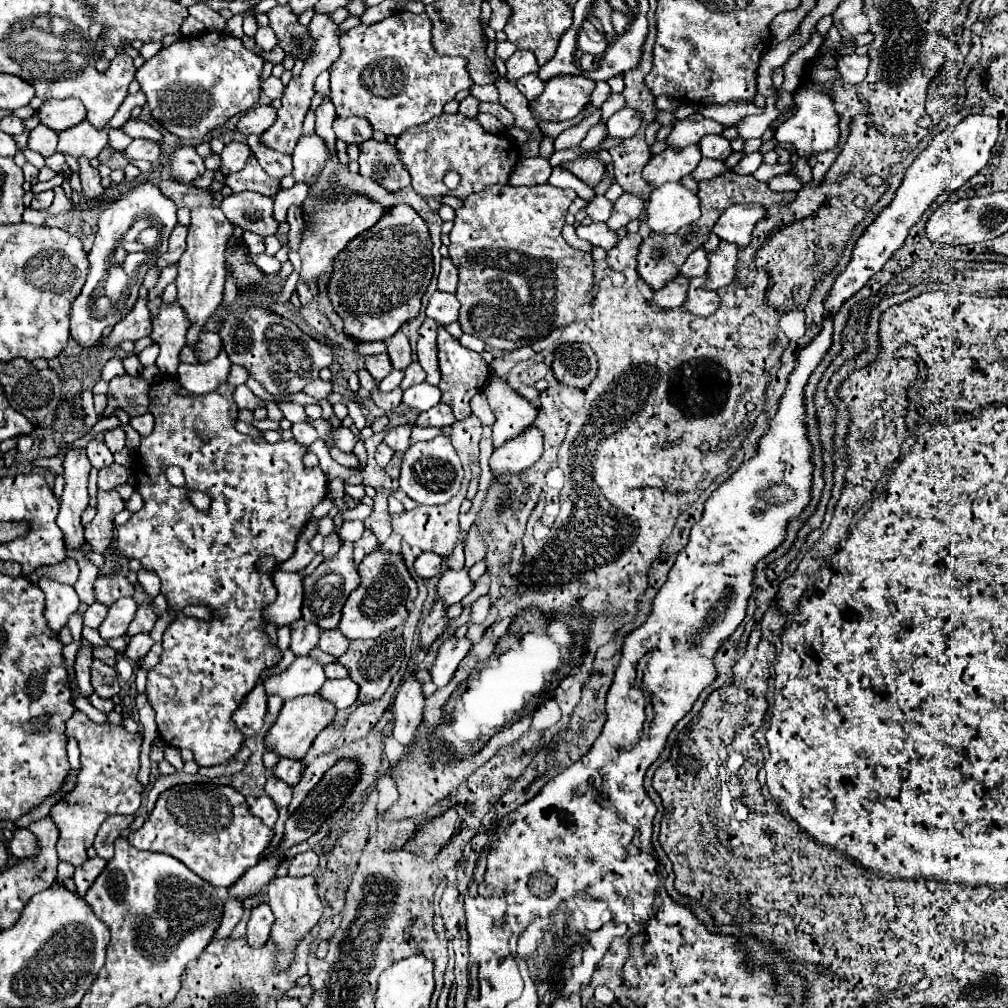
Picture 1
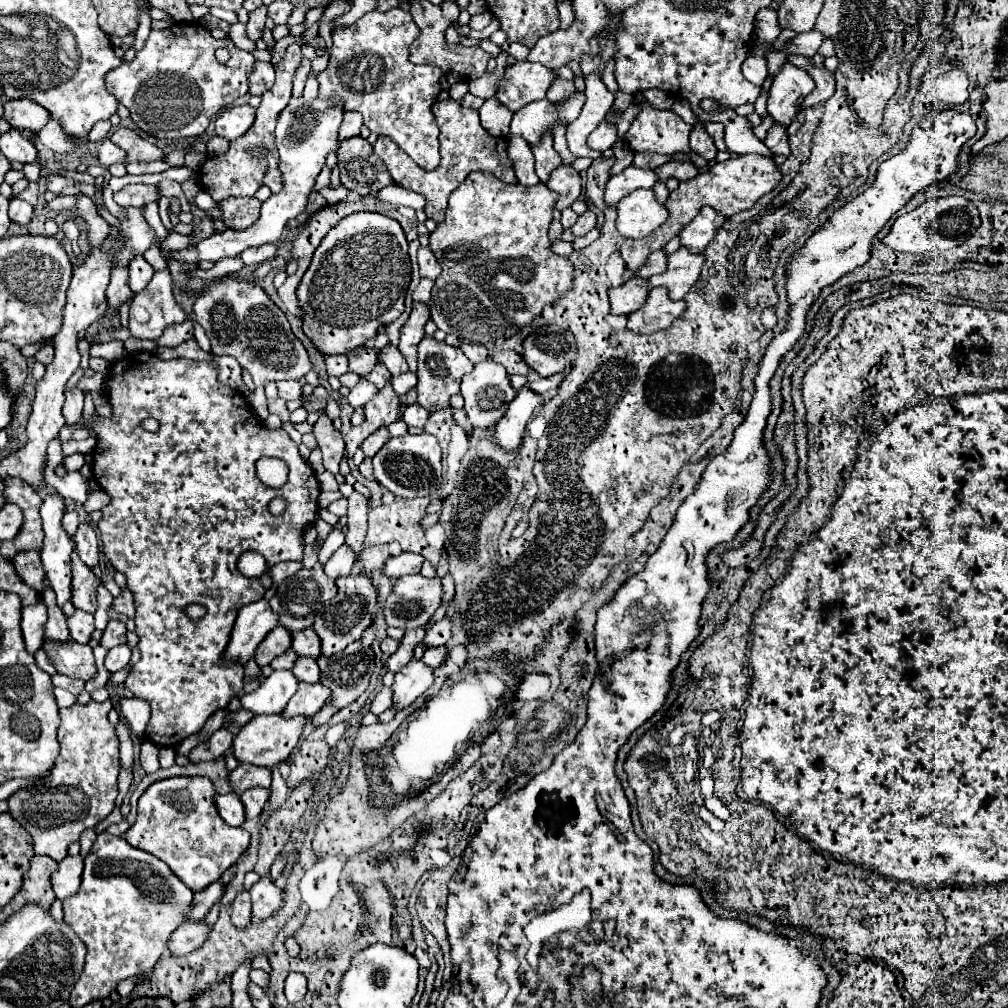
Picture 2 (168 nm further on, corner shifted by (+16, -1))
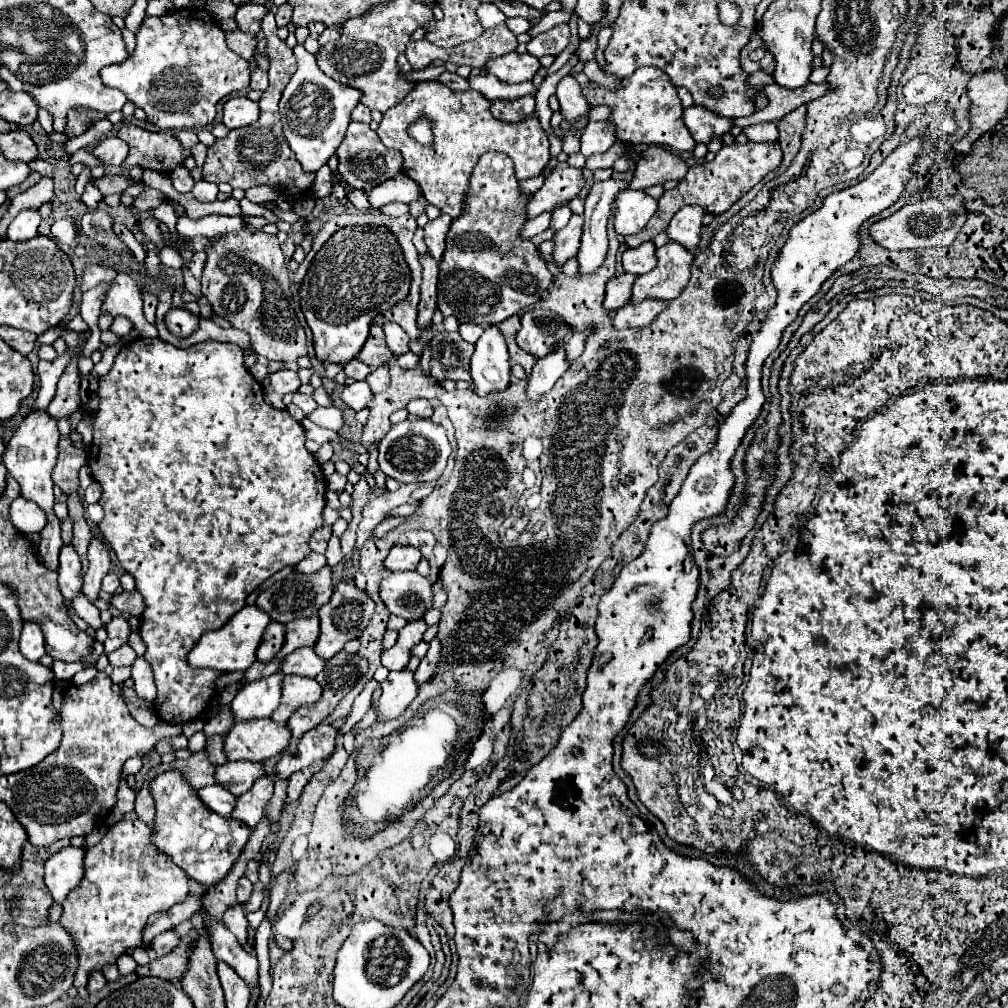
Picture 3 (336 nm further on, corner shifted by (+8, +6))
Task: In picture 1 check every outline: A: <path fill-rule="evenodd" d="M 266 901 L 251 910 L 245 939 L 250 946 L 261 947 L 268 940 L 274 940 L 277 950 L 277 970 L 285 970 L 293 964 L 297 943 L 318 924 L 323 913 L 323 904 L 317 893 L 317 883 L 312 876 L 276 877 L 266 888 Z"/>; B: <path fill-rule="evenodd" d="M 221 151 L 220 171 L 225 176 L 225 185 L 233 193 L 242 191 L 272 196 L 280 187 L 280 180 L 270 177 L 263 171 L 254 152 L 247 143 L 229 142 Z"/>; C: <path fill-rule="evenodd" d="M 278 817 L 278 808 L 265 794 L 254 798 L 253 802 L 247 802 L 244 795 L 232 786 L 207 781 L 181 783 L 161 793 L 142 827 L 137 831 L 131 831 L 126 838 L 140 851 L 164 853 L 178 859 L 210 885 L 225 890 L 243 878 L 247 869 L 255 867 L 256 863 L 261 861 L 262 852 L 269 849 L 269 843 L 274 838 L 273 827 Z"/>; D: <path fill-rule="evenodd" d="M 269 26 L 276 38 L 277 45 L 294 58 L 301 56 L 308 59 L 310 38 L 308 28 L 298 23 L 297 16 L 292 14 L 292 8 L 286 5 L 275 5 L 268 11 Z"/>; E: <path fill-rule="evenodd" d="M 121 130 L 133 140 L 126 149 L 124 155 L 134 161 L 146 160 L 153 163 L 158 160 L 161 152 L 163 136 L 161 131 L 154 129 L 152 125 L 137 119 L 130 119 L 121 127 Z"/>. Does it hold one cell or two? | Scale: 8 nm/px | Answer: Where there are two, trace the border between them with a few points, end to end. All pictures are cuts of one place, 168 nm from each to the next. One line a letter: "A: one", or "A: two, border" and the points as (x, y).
A: two, border (267, 901), (274, 918), (271, 924), (271, 939)
B: two, border (252, 152), (240, 170), (225, 176)
C: two, border (249, 802), (248, 809), (265, 825), (272, 828)
D: one
E: two, border (133, 140), (135, 138), (144, 138), (160, 144)

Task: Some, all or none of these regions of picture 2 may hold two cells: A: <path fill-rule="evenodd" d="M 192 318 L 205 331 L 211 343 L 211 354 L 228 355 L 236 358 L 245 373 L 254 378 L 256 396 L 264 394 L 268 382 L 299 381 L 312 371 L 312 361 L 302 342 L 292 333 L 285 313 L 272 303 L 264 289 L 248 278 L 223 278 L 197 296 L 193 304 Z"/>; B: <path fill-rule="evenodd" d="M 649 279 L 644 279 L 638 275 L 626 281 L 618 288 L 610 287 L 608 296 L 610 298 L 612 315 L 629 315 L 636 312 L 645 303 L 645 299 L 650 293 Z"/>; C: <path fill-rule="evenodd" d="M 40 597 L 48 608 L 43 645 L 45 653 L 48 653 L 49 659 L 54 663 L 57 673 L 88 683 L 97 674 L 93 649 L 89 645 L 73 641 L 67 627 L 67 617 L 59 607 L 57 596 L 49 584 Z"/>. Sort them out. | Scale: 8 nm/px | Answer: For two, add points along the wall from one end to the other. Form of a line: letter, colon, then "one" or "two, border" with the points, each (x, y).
A: one
B: one
C: two, border (45, 639), (57, 642), (73, 642)

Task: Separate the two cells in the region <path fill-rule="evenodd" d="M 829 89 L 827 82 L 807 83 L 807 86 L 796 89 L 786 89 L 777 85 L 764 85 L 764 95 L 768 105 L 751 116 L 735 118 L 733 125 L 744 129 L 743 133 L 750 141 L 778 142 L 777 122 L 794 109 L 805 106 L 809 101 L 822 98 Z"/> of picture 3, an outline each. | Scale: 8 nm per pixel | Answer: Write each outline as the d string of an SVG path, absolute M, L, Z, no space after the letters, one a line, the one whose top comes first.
M827 82L807 83L807 86L796 89L786 89L777 85L764 85L764 95L768 105L759 111L751 113L751 116L735 118L733 125L744 129L746 127L764 122L779 122L779 119L794 111L794 109L805 106L809 101L822 98L829 89Z
M775 122L757 123L744 128L743 133L750 141L778 142L779 133Z

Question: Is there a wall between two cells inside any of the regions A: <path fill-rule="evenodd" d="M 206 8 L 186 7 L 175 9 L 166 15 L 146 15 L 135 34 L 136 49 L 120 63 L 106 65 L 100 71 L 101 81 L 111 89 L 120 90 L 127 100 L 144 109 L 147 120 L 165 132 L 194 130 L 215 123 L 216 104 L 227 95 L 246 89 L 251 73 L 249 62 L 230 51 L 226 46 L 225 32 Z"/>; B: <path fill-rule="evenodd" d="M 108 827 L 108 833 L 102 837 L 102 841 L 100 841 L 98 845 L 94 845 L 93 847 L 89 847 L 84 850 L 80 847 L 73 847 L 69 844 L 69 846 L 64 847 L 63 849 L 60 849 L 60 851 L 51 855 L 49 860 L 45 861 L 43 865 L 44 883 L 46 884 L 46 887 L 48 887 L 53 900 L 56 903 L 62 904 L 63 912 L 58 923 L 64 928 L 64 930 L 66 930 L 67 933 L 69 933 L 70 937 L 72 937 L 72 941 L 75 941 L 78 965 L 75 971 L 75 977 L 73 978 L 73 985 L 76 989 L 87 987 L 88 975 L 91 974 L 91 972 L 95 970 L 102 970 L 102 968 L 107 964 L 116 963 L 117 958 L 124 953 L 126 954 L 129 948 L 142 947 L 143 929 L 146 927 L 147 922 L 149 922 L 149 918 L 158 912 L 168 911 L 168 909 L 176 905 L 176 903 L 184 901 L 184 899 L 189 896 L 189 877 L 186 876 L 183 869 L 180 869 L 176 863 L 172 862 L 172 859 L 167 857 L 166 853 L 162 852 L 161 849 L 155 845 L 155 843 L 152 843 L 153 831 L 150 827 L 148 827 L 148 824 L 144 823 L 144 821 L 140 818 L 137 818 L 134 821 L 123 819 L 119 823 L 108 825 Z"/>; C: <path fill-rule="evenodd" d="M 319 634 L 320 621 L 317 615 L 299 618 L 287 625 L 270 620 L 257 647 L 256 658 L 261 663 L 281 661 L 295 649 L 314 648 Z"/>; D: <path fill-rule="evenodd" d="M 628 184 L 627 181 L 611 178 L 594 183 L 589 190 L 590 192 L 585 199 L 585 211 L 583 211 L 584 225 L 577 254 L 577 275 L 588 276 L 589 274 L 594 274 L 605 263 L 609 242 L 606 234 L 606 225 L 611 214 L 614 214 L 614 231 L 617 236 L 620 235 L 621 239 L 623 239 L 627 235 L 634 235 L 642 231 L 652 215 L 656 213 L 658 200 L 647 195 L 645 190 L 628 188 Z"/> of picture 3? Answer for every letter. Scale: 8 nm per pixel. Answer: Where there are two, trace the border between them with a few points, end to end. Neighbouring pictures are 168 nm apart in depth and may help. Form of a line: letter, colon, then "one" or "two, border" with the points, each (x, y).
A: one
B: two, border (85, 850), (83, 854), (83, 877), (79, 884), (63, 898), (62, 903)
C: two, border (285, 625), (283, 642), (271, 661)
D: two, border (627, 188), (624, 187), (615, 196), (613, 213)

